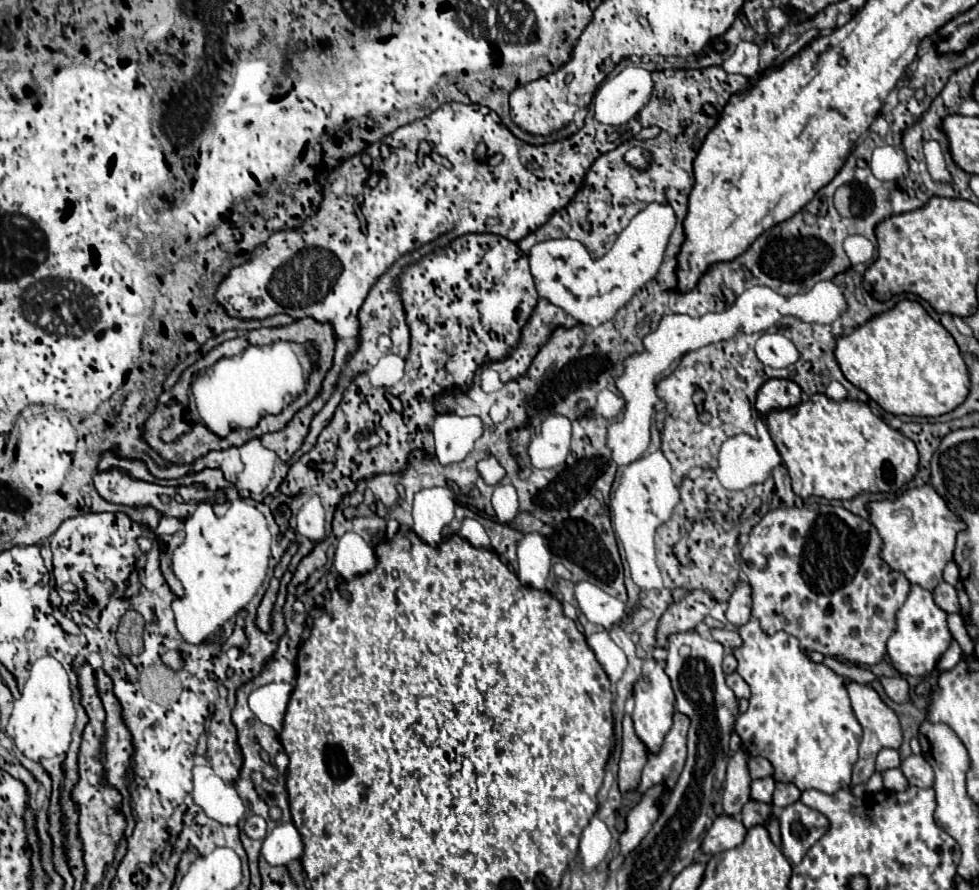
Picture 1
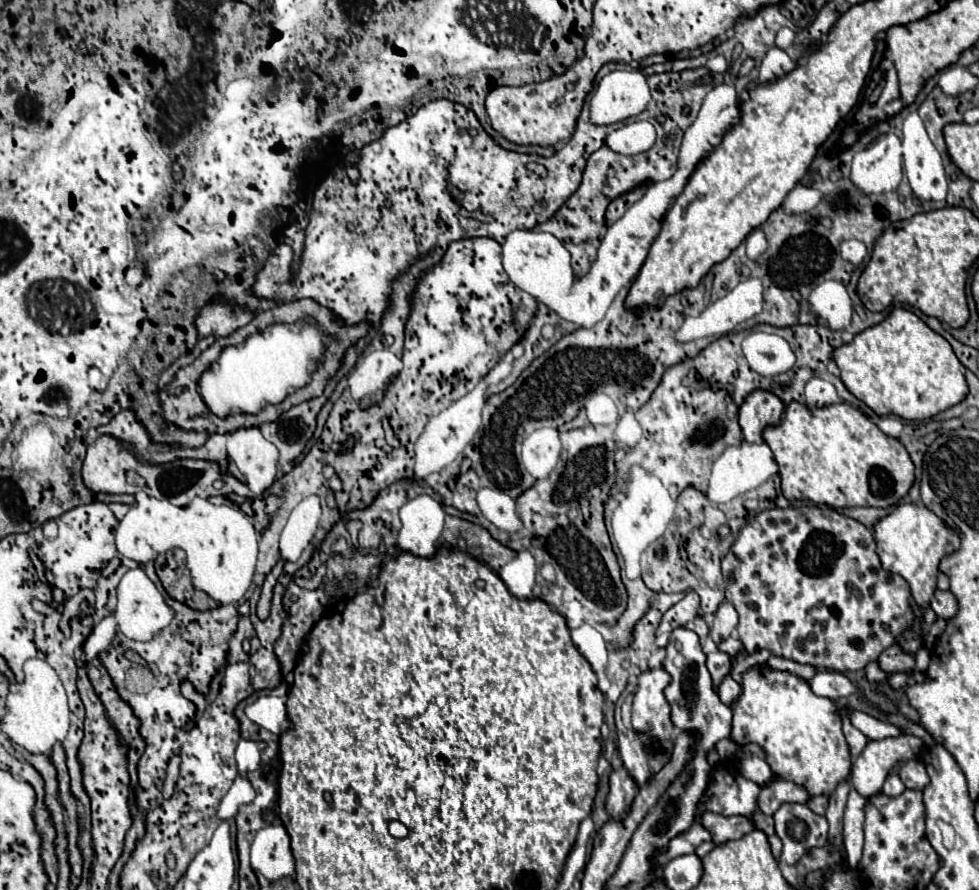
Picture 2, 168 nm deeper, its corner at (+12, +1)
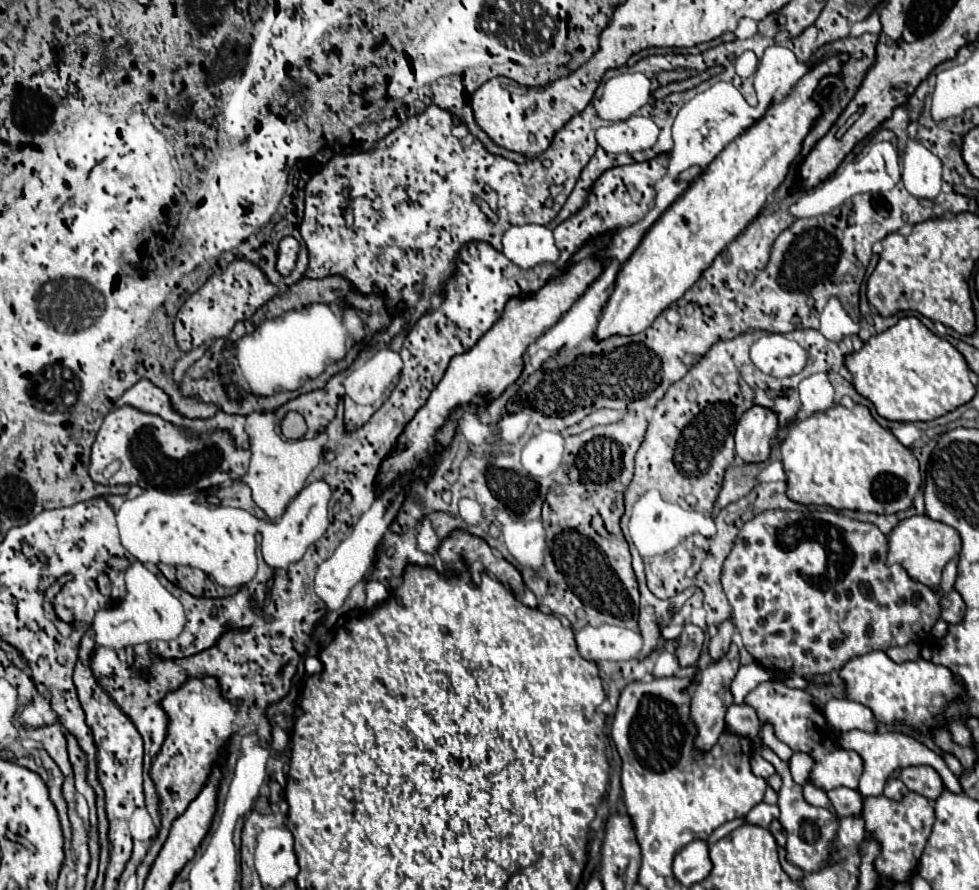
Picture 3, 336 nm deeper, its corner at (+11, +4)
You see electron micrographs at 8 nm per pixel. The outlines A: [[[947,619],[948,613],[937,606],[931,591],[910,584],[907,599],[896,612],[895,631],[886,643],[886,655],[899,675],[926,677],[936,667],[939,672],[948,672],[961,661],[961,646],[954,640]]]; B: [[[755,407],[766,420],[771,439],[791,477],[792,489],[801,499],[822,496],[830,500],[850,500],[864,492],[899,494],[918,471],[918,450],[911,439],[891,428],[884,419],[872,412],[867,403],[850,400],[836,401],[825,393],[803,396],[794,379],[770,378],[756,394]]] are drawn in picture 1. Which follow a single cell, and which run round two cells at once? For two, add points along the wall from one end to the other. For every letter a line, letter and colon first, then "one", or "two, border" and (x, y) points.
A: two, border (953, 638), (940, 656), (936, 666)
B: two, border (803, 397), (795, 405), (771, 409), (763, 416)

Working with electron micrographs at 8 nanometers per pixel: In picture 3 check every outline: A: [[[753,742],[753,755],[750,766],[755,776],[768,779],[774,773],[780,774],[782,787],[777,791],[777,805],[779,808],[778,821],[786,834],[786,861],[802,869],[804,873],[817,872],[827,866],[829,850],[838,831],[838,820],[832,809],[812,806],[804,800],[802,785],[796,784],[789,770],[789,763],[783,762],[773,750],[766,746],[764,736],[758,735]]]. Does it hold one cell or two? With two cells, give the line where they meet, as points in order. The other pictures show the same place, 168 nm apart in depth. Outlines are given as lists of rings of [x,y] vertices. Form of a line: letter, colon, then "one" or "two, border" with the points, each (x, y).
A: two, border (753, 753), (759, 753), (773, 767), (775, 772)

